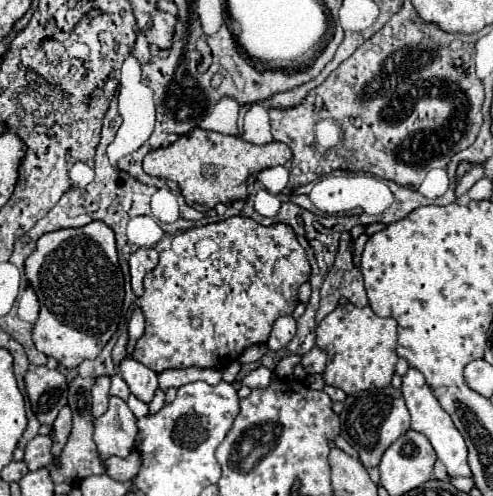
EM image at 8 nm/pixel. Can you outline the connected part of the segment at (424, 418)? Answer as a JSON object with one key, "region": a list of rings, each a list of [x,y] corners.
{"region":[[[410,369],[410,371],[402,377],[402,395],[404,395],[406,407],[408,407],[410,415],[412,415],[412,429],[424,433],[424,435],[430,439],[430,443],[432,443],[432,447],[434,447],[438,459],[440,459],[440,461],[446,465],[446,469],[448,469],[448,477],[468,477],[468,475],[470,475],[470,467],[468,467],[468,461],[466,461],[468,451],[466,451],[464,437],[462,437],[460,431],[454,427],[454,423],[452,423],[452,419],[448,417],[448,413],[440,407],[438,399],[434,397],[432,389],[426,385],[426,379],[424,379],[424,375],[422,375],[420,371]]]}

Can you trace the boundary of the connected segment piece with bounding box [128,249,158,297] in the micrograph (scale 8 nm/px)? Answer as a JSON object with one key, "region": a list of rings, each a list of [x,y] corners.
{"region":[[[138,249],[130,255],[128,265],[130,265],[130,275],[132,275],[132,291],[136,297],[140,297],[144,275],[158,265],[158,251],[156,249]]]}

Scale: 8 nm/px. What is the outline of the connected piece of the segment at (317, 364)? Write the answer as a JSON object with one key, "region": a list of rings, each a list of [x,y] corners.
{"region":[[[314,347],[312,351],[308,351],[306,355],[302,355],[302,367],[308,375],[312,373],[322,373],[326,367],[326,353],[318,347]]]}

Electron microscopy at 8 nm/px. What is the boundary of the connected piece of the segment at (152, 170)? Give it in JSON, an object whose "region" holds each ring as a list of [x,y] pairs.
{"region":[[[194,129],[182,135],[176,143],[150,151],[144,157],[144,171],[148,175],[170,179],[180,185],[180,191],[190,207],[214,209],[218,203],[246,201],[248,179],[258,175],[262,169],[288,165],[292,161],[292,151],[288,145],[272,141],[266,145],[254,145],[242,137],[230,137],[216,131]]]}

